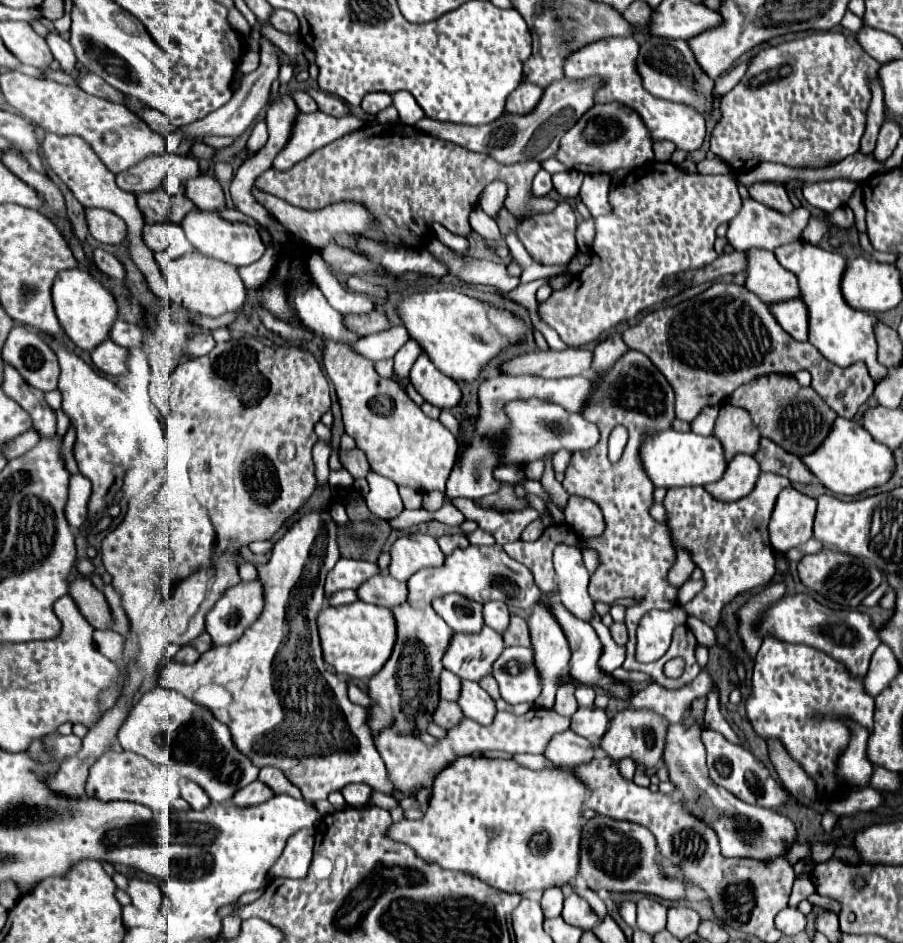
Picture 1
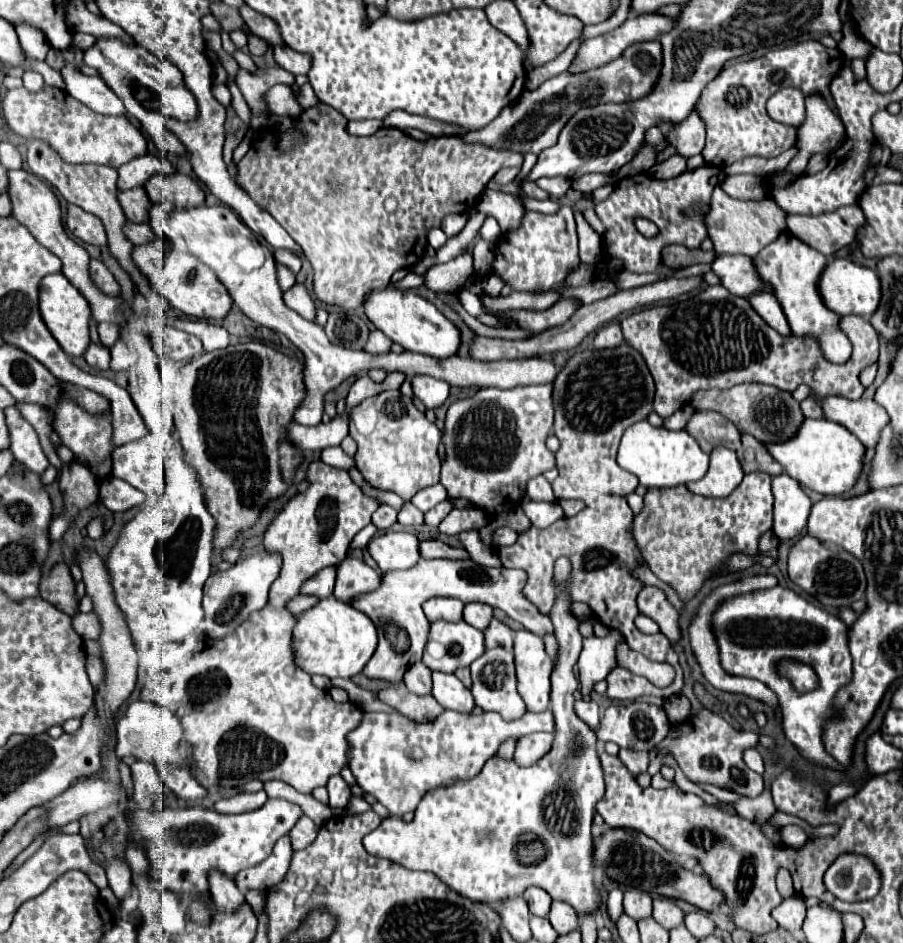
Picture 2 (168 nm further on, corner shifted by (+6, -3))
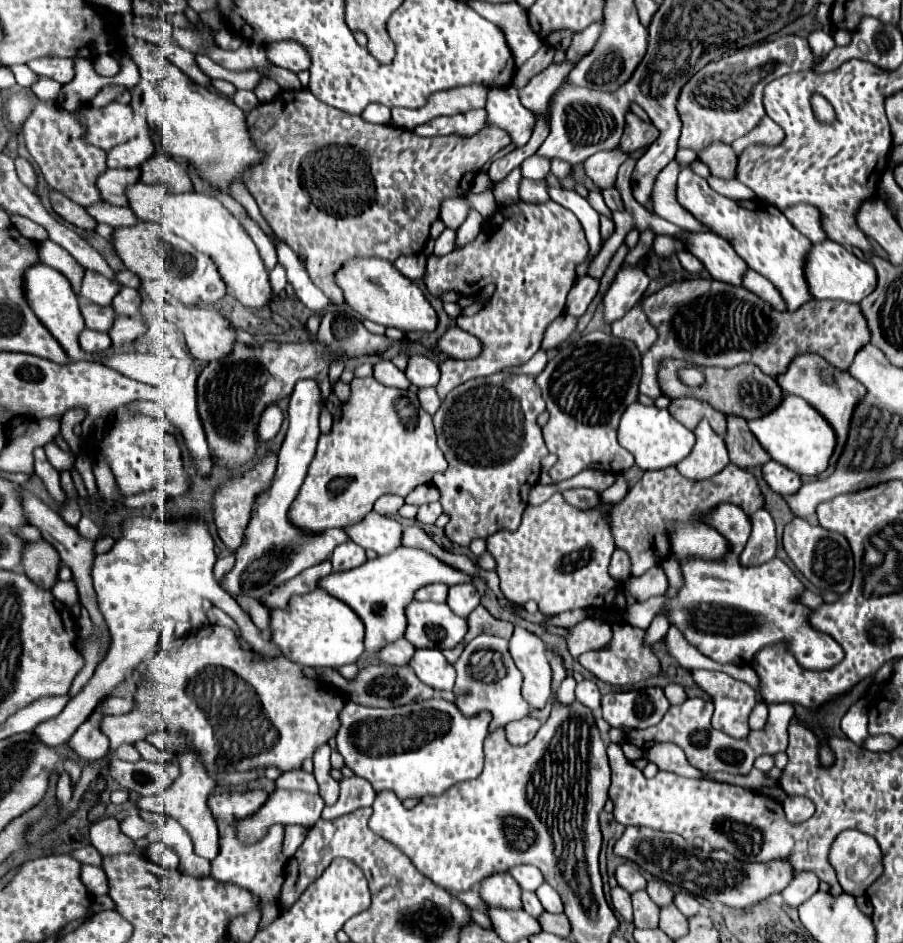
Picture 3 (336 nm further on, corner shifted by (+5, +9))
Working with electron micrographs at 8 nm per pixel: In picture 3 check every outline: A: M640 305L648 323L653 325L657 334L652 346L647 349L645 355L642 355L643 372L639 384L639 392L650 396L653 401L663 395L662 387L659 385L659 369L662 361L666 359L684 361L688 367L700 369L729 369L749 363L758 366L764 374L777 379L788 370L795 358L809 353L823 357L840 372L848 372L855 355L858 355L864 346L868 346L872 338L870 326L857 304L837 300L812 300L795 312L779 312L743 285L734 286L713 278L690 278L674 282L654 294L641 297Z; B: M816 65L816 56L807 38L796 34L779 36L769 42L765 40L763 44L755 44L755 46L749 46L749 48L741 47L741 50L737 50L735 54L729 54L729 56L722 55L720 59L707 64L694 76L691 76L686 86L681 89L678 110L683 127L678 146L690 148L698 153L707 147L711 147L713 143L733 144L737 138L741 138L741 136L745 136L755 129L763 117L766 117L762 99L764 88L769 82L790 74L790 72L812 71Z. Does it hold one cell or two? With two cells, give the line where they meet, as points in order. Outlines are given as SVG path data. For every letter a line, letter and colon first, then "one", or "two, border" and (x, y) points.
A: one
B: one

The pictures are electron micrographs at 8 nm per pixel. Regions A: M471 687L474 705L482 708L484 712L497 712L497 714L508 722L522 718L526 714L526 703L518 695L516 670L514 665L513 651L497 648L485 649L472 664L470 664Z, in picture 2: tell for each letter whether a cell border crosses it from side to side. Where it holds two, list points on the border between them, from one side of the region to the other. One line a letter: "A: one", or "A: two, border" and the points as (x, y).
A: one

